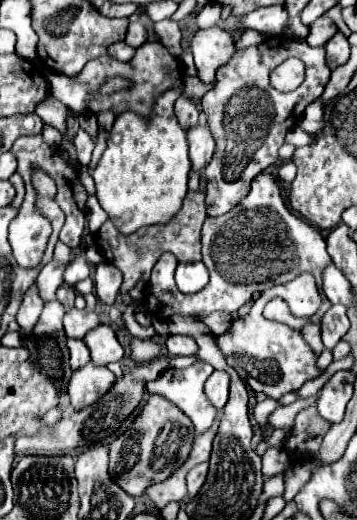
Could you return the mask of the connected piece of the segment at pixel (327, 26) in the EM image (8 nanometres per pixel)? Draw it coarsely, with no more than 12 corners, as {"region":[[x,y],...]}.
{"region":[[327,17],[311,25],[305,41],[311,47],[323,47],[337,25]]}

